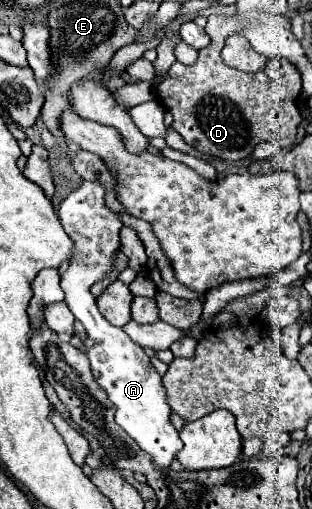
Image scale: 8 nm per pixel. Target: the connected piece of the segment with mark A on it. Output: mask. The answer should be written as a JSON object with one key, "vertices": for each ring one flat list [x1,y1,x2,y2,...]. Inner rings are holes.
{"vertices":[[84,181,78,189,74,189,58,209,58,219,64,231,74,239,76,259,62,275,62,291,64,303,70,307,72,315,84,325,90,339,96,343,86,351,90,359,90,367,96,383,106,391,108,399,116,407,116,423,152,457,154,465,160,469,168,469,174,461,176,453,182,447,178,431,170,423,170,405,166,401,166,389,162,385,162,377,152,367,144,349,134,343,120,327,110,325,96,307,94,295,90,295,90,287,102,279,114,265,114,253,120,249,120,229,122,221,116,213,112,213,104,203,104,189,98,183]]}

